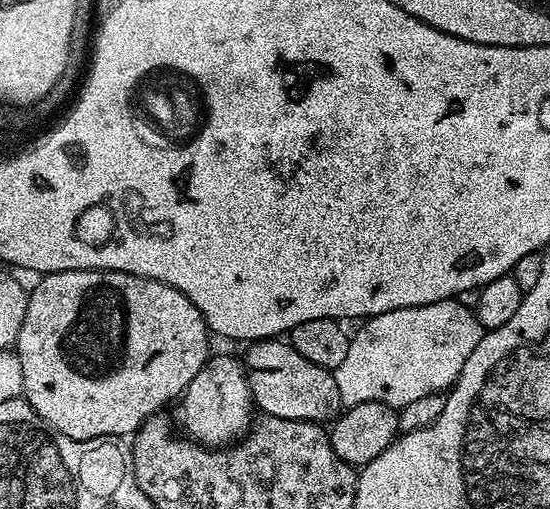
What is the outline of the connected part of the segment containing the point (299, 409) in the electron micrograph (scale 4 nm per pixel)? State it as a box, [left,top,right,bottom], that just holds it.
[242,338,342,422]

